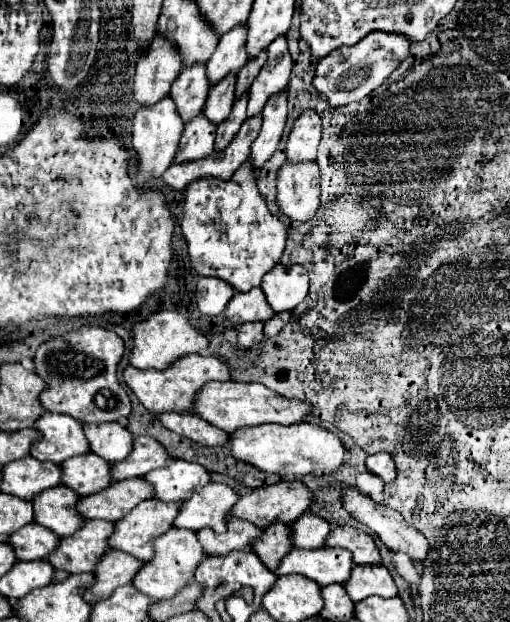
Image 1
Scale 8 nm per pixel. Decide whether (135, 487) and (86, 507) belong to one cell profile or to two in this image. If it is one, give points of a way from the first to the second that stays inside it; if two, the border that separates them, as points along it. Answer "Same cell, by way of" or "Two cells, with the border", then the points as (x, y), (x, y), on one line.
Same cell, by way of (131, 485)

